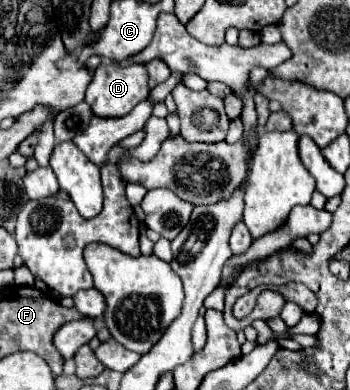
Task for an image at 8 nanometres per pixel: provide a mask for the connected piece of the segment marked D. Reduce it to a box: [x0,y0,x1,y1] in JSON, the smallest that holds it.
[85,62,149,118]

